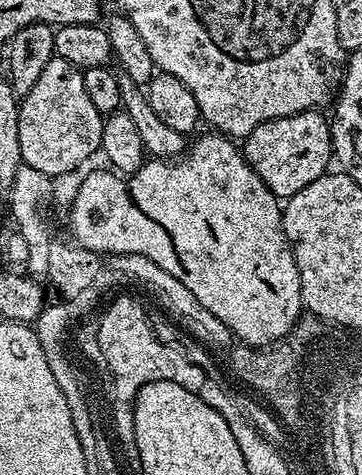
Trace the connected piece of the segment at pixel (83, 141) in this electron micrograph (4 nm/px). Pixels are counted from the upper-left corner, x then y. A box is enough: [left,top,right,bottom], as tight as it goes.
[18,56,104,176]

